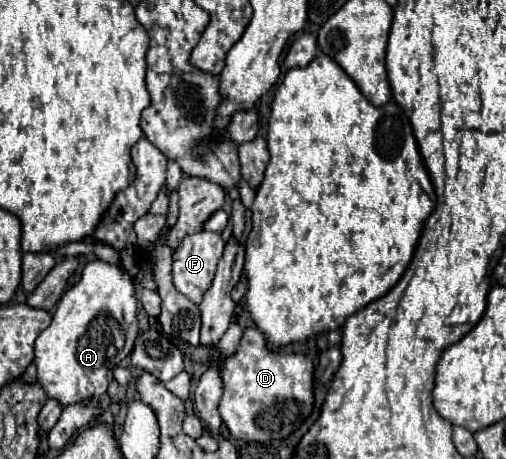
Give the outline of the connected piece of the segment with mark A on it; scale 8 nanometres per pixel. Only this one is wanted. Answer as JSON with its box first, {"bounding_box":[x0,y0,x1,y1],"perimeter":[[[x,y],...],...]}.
{"bounding_box":[35,259,137,407],"perimeter":[[[101,259],[87,261],[81,279],[65,291],[53,313],[51,325],[35,341],[37,381],[47,391],[47,397],[57,399],[63,407],[85,399],[99,399],[107,391],[107,371],[115,369],[125,357],[131,355],[137,337],[137,297],[131,275],[121,263],[107,263]]]}

